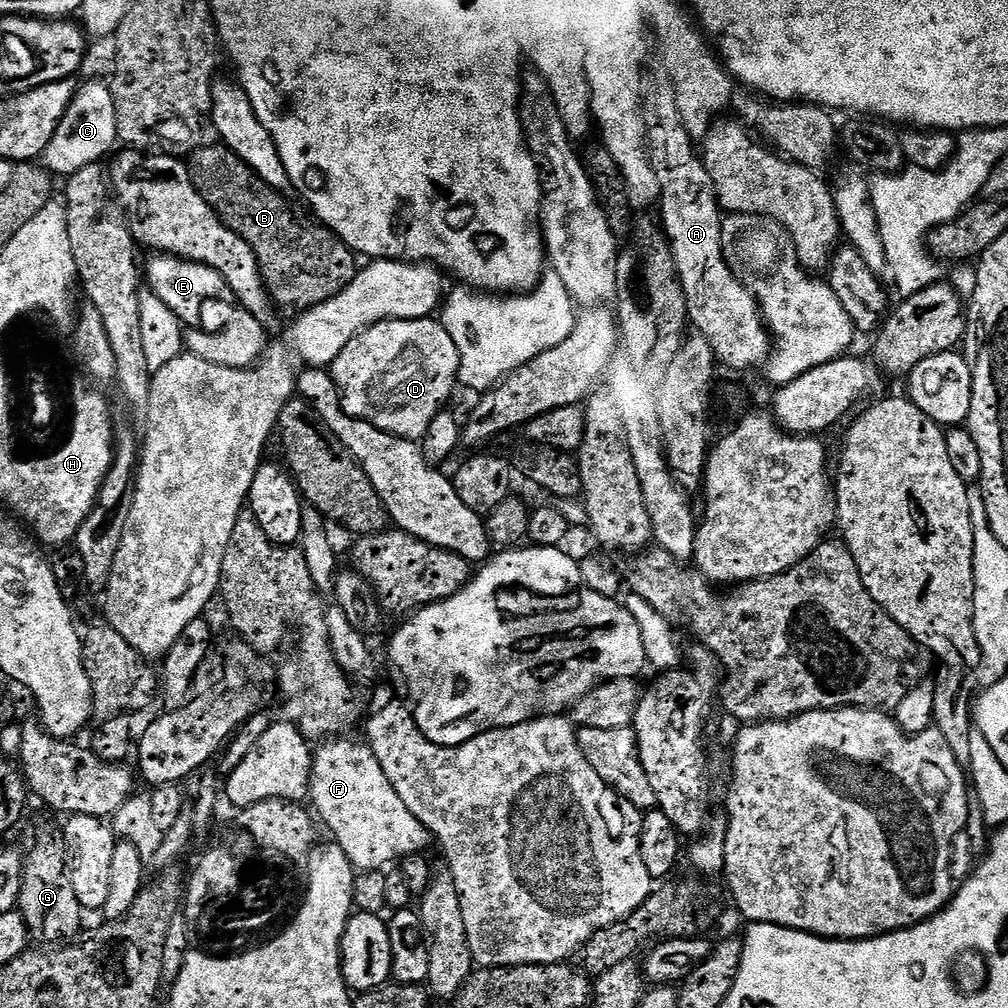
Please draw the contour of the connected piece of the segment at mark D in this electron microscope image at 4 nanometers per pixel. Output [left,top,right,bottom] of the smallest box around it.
[330,319,460,441]

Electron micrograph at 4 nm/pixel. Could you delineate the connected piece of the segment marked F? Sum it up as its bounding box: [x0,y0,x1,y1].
[309,737,434,872]

